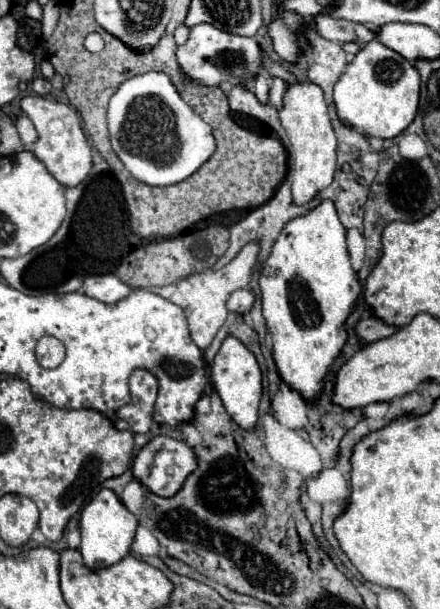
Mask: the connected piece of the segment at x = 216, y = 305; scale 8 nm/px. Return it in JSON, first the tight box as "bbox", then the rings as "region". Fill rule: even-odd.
{"bbox":[169,243,259,351],"region":[[[249,243],[225,267],[221,267],[217,271],[209,269],[209,271],[203,271],[203,273],[195,273],[195,275],[189,275],[187,279],[181,279],[181,281],[175,283],[175,293],[169,297],[169,301],[179,305],[185,311],[191,339],[195,341],[195,345],[201,351],[205,351],[211,345],[211,339],[215,337],[215,333],[219,331],[219,327],[227,319],[227,307],[225,307],[227,297],[235,289],[241,289],[241,287],[245,287],[249,283],[251,271],[253,271],[253,267],[257,263],[257,253],[259,253],[259,245],[257,243]]]}

